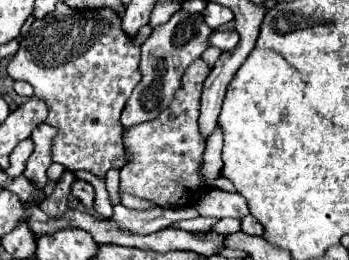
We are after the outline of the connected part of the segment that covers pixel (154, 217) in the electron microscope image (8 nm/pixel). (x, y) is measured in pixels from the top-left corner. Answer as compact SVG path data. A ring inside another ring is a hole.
M121 204L113 207L113 216L109 222L115 222L121 230L127 230L131 234L153 234L169 224L183 220L183 218L197 218L197 210L193 206L181 206L175 210L167 208L153 208L153 210L129 210Z

